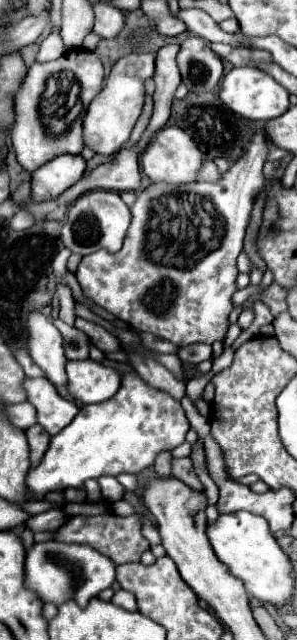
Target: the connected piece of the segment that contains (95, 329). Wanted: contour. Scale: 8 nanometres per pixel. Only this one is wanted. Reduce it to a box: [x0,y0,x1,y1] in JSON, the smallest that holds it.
[75,317,121,351]

